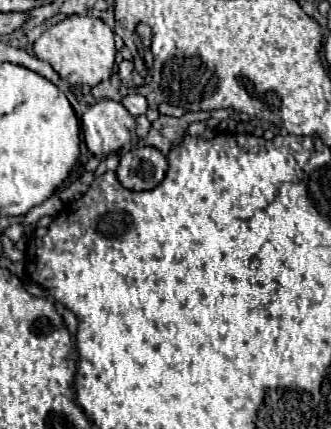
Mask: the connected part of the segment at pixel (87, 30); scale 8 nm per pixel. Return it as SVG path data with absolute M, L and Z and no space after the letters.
M67 16L41 34L41 38L33 44L33 52L39 60L49 62L65 82L87 84L93 88L111 76L115 64L113 30L103 20L93 16Z

